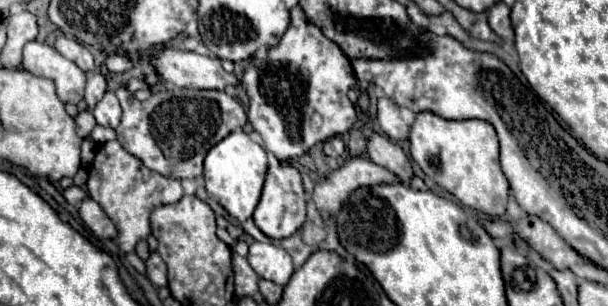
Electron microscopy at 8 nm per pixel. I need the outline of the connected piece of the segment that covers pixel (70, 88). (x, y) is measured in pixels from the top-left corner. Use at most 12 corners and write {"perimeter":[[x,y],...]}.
{"perimeter":[[24,47],[22,67],[52,79],[62,103],[78,105],[86,73],[54,47]]}

